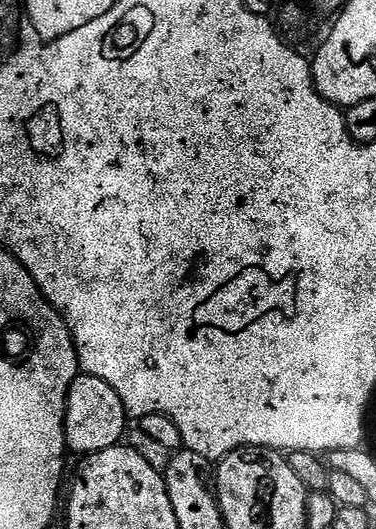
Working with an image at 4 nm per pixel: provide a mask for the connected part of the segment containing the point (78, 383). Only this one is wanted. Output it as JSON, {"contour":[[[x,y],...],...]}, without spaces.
{"contour":[[[88,375],[74,377],[65,397],[65,447],[70,454],[88,455],[107,451],[107,447],[122,444],[127,433],[125,404],[103,379]]]}

